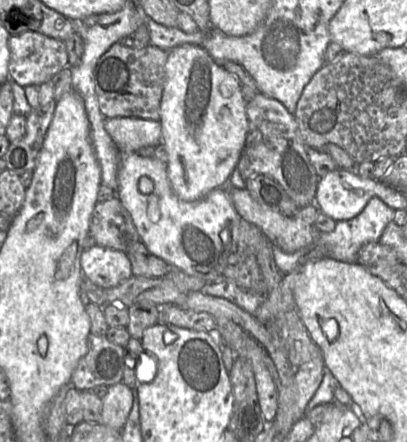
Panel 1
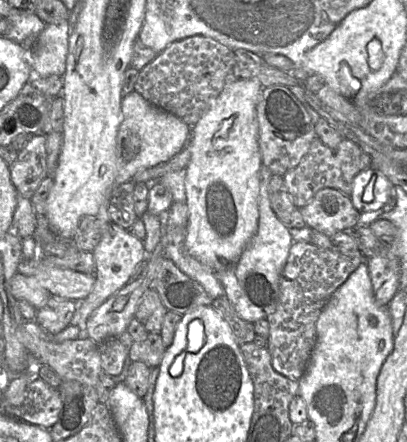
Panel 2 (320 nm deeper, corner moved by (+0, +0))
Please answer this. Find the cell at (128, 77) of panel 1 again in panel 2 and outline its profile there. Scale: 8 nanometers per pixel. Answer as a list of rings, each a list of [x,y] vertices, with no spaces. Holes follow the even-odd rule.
[[[205,36],[173,42],[144,66],[134,91],[150,104],[165,110],[192,127],[216,100],[226,83],[234,78],[233,49]]]

